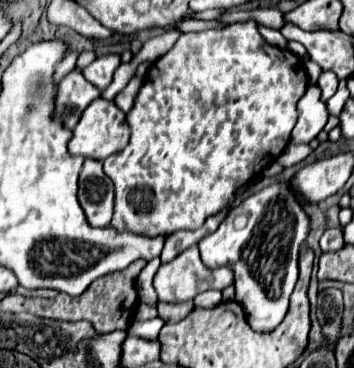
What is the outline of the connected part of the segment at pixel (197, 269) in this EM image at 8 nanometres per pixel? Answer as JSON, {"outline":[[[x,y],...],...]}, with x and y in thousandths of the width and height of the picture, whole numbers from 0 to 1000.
{"outline":[[[545,668],[545,674],[528,674],[523,685],[511,685],[489,712],[455,717],[455,728],[444,734],[444,745],[438,745],[438,755],[432,755],[432,777],[438,777],[438,793],[444,793],[444,804],[449,804],[455,821],[489,826],[489,821],[545,815],[556,799],[568,799],[568,793],[579,793],[585,783],[596,783],[596,766],[599,774],[607,774],[610,785],[636,785],[655,772],[650,755],[658,755],[658,742],[647,723],[613,728],[596,739],[596,734],[568,712],[556,668]]]}

